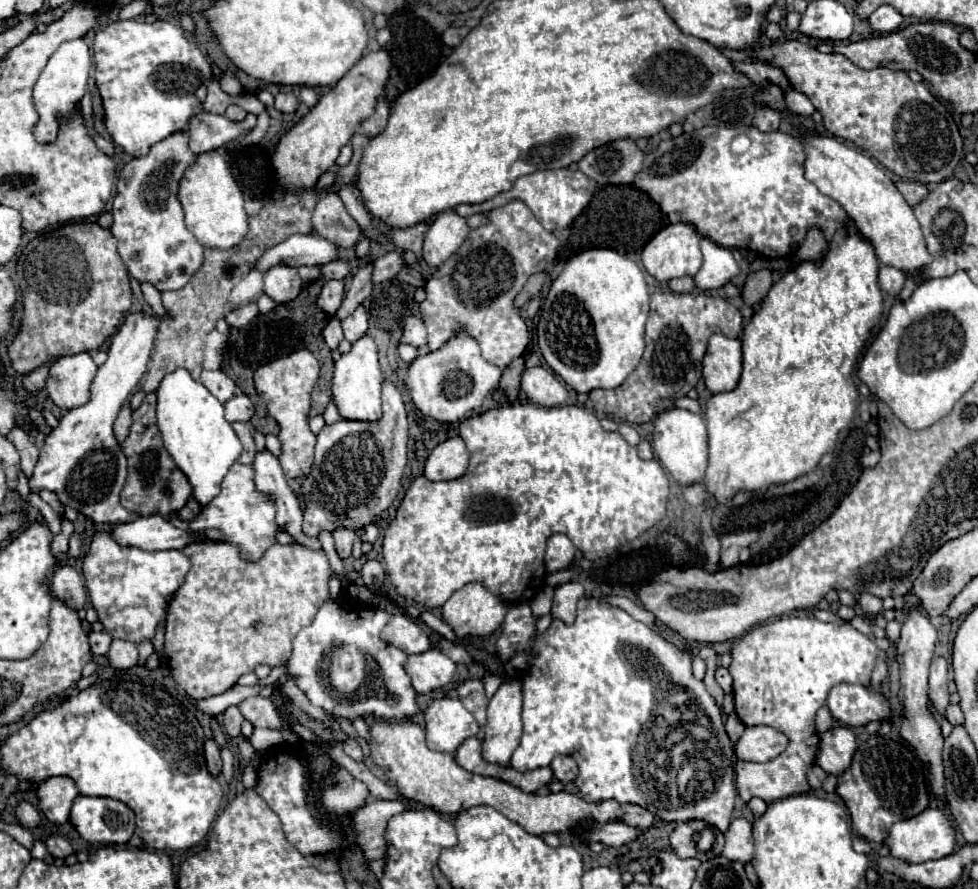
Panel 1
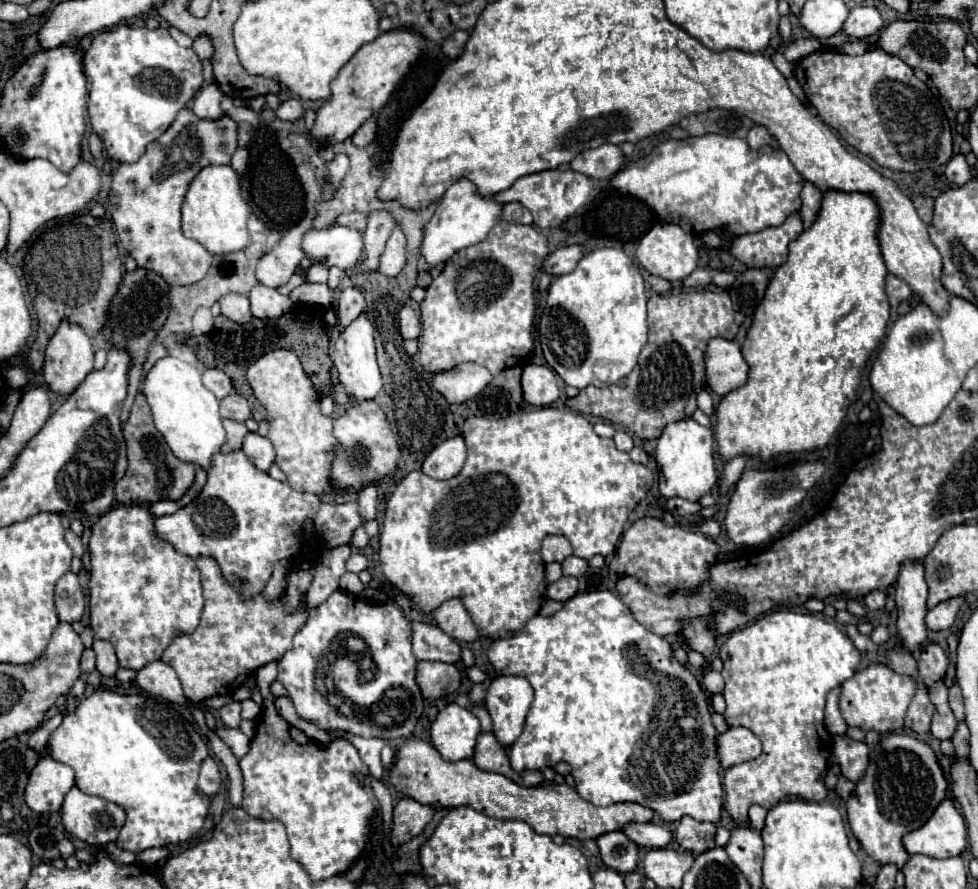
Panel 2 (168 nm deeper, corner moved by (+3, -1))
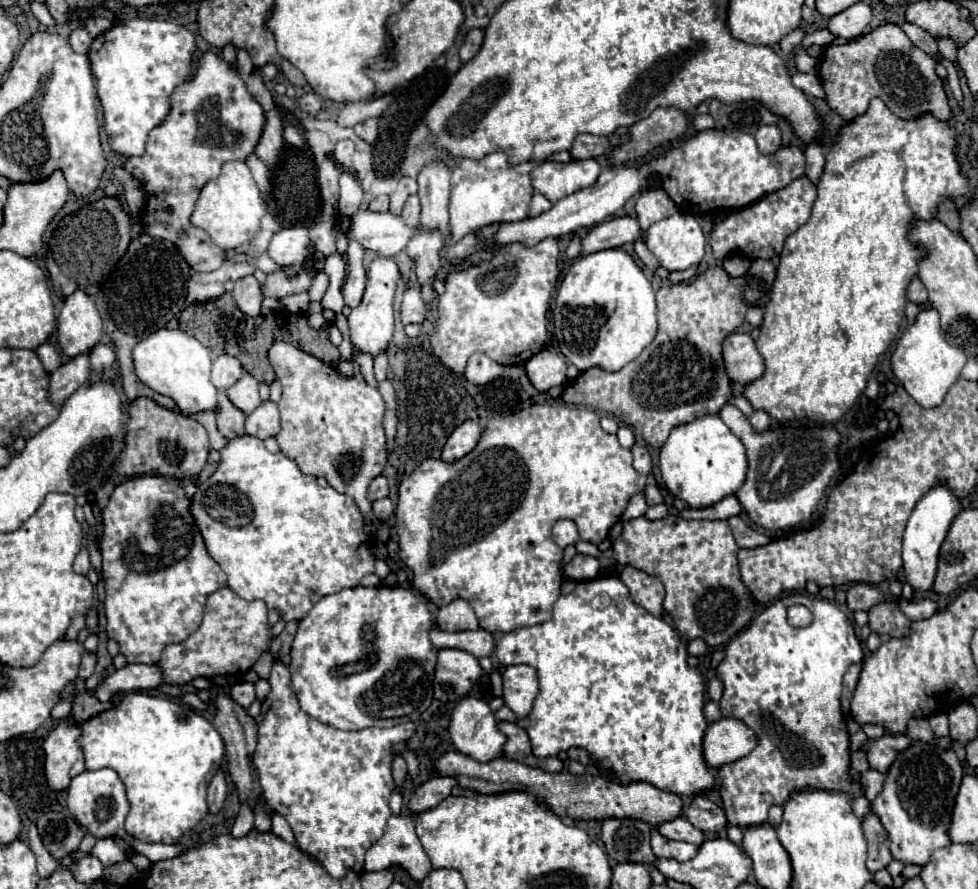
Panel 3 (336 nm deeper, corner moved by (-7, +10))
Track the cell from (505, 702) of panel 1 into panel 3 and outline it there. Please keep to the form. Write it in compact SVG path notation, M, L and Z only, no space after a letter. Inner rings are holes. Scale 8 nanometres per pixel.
M511 665L503 671L503 701L519 719L525 719L531 713L537 695L539 695L539 677L531 665Z

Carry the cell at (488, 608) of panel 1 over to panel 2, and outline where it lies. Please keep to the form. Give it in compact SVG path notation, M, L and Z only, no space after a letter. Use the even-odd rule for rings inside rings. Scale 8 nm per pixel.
M451 598L451 600L443 602L433 612L433 618L445 634L449 634L451 638L455 638L459 642L473 642L473 640L479 638L479 632L473 624L469 612L465 610L461 600L457 600L457 598Z

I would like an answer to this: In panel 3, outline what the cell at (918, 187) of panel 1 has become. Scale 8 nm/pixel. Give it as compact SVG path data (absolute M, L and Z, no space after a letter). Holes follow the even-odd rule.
M945 199L939 203L937 207L937 215L935 215L941 223L945 223L953 233L957 233L959 229L959 215L957 215L957 207L951 199Z

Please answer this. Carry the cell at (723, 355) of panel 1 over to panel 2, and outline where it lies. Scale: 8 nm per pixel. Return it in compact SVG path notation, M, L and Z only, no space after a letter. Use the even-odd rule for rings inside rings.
M713 338L705 350L707 382L719 396L741 388L747 382L749 366L741 354L741 346L733 340Z

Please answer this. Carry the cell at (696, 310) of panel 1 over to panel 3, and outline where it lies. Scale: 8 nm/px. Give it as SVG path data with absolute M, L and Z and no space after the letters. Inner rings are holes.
M709 267L695 279L665 285L657 291L659 331L643 353L617 373L593 367L563 391L565 403L589 405L613 413L637 429L643 439L661 447L669 431L703 415L717 415L731 397L731 381L721 359L723 339L745 321L747 303L723 267Z

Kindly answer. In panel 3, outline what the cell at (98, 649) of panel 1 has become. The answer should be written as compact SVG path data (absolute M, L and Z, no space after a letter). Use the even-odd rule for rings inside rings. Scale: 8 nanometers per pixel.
M85 653L83 659L81 659L81 673L79 673L79 677L87 679L95 671L95 665L97 665L97 655L95 653Z

